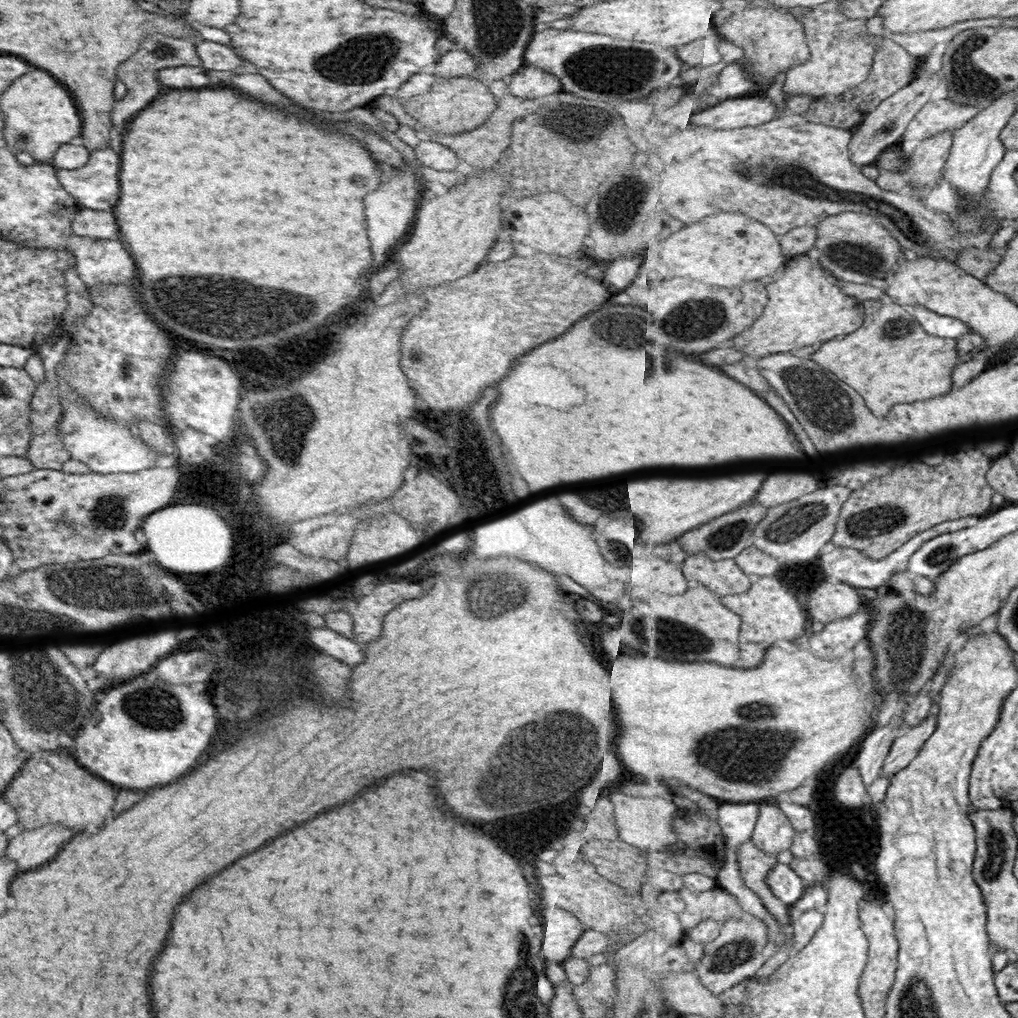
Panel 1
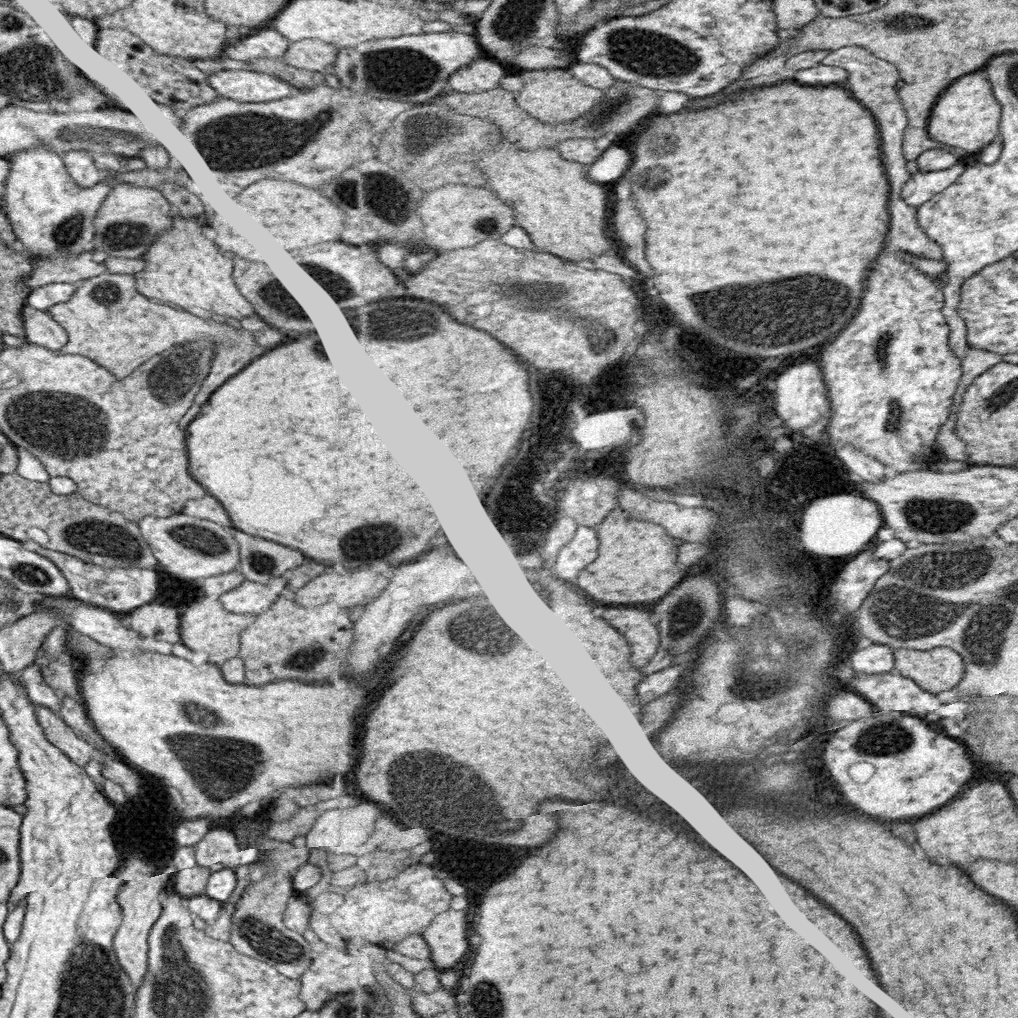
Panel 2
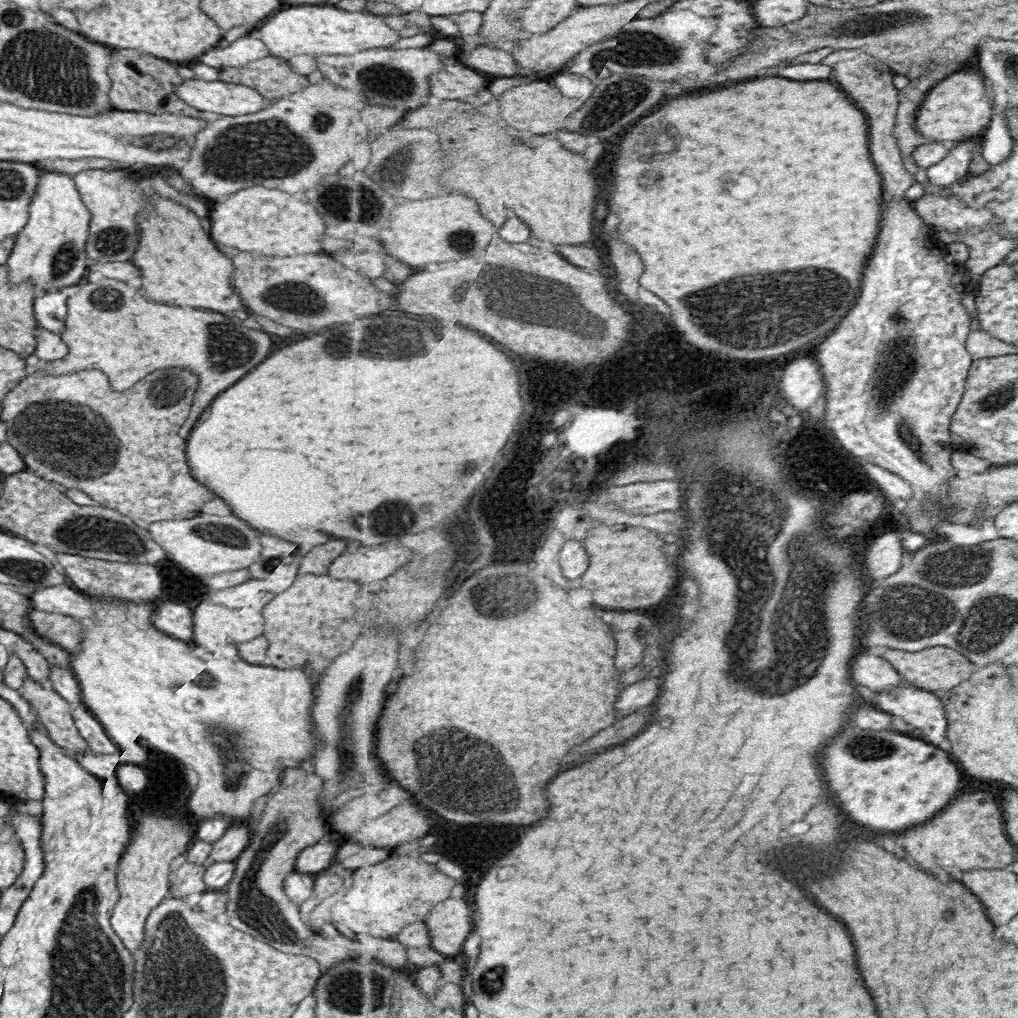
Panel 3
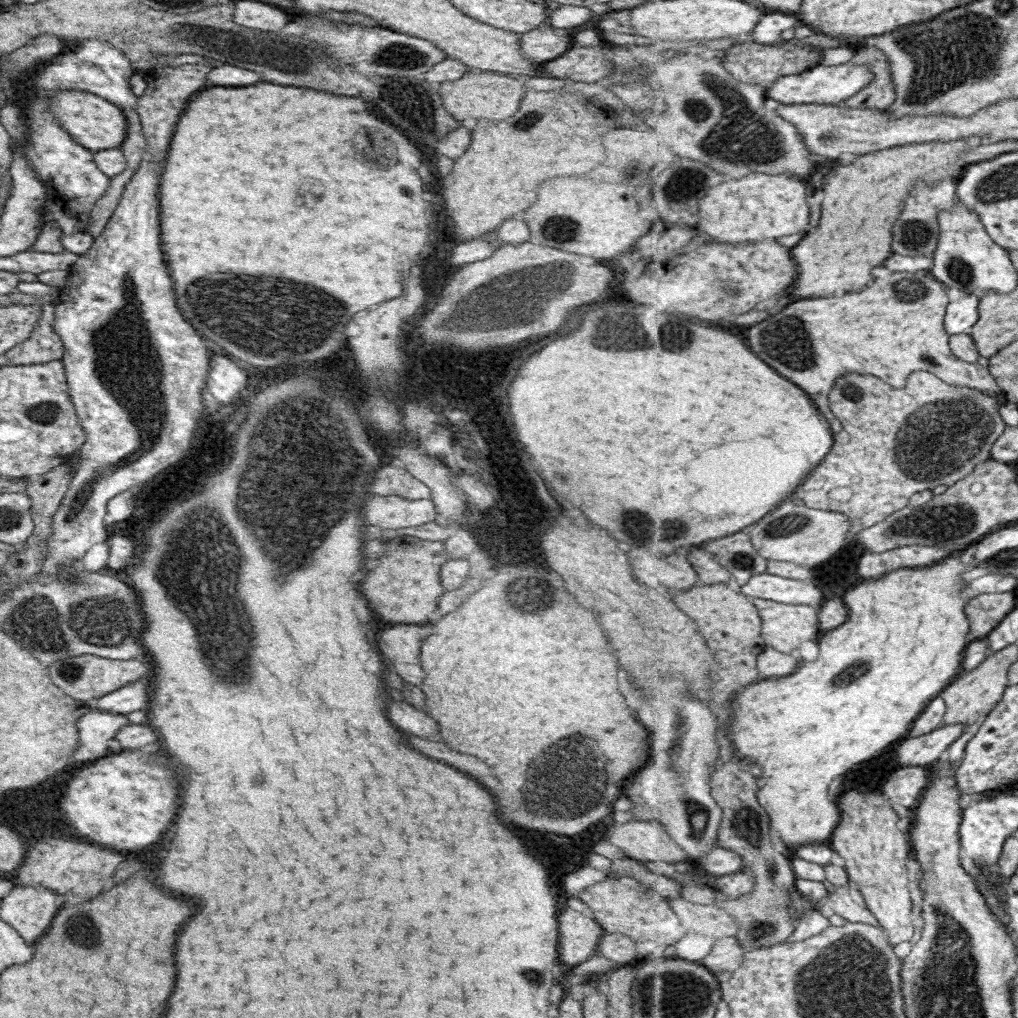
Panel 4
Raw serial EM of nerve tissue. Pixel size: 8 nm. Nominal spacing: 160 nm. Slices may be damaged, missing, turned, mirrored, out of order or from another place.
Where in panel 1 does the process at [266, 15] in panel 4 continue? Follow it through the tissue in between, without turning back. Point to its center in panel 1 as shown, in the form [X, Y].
[214, 10]

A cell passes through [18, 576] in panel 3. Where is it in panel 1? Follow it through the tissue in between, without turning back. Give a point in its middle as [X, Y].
[933, 559]

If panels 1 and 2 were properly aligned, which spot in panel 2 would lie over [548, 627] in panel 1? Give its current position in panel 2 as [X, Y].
[443, 672]

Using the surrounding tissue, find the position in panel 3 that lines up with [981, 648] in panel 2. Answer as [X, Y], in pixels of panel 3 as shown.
[981, 649]

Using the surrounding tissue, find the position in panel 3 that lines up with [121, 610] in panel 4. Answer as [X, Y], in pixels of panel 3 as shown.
[902, 601]

